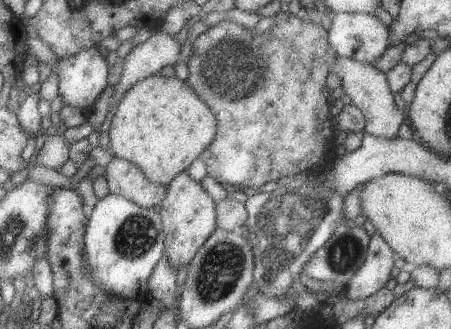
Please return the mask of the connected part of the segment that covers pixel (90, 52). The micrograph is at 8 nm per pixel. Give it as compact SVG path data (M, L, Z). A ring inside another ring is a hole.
M95 46L81 49L75 55L58 59L52 66L52 72L58 79L58 95L64 105L79 110L91 107L107 87L110 68L99 52Z

